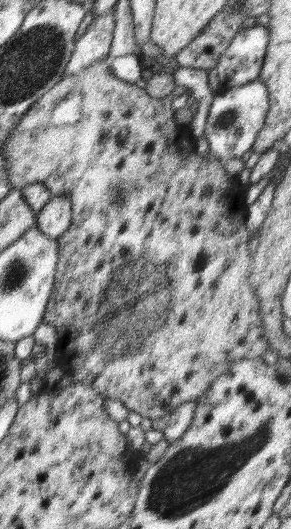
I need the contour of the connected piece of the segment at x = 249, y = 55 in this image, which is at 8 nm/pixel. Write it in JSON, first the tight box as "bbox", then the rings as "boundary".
{"bbox":[217,23,268,87],"boundary":[[[256,23],[240,30],[217,63],[219,85],[238,87],[258,79],[268,42],[267,27]]]}

